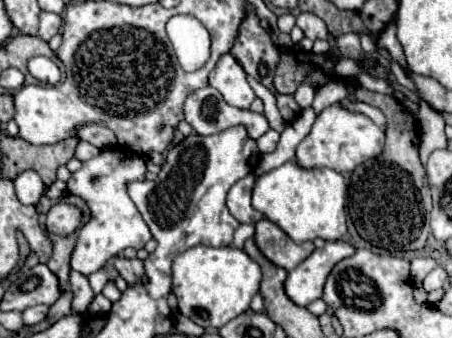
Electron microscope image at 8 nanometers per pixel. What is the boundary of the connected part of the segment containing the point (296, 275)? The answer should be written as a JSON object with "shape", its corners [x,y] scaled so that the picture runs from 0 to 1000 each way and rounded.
{"shape":[[[723,713],[719,731],[697,737],[666,784],[639,802],[631,861],[644,891],[675,908],[706,885],[737,784],[763,760],[777,760],[785,743],[790,737],[768,713]]]}

